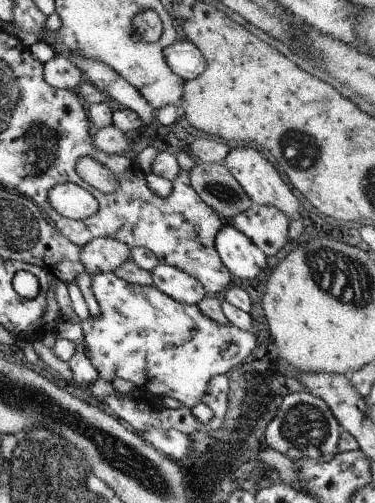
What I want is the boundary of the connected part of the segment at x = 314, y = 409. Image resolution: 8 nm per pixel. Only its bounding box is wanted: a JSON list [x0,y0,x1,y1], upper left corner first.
[265,388,341,463]

